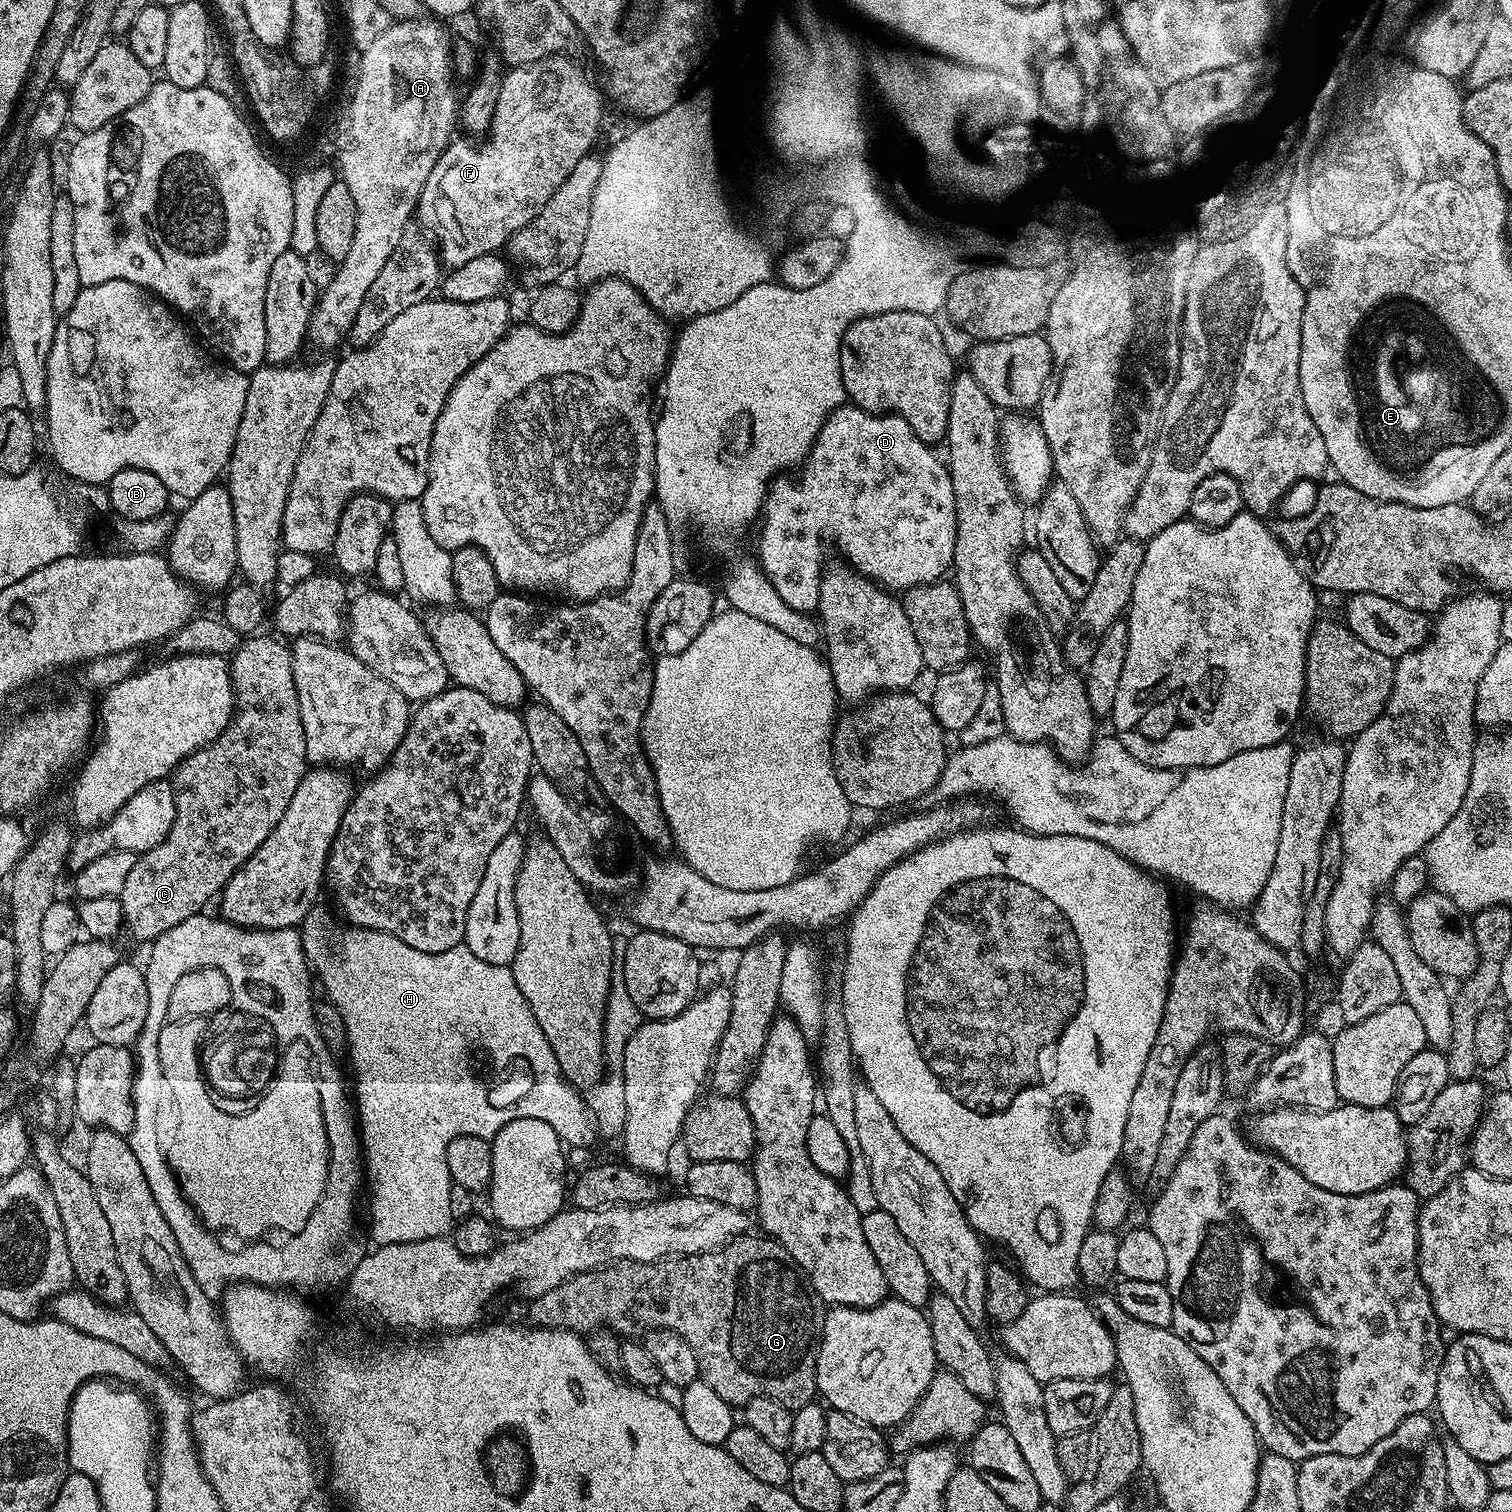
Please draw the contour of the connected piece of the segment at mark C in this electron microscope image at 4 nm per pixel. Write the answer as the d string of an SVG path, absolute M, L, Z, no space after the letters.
M252 634L247 638L241 639L239 646L230 656L230 671L232 673L232 693L236 695L236 706L232 714L232 720L226 726L224 732L214 742L210 742L204 748L197 750L193 756L187 756L184 761L176 767L176 771L170 777L170 783L174 790L174 826L170 826L170 834L158 846L154 846L149 852L141 852L136 857L134 867L131 868L129 876L126 878L126 886L122 886L119 894L120 905L124 911L122 917L126 925L126 932L129 932L136 940L151 942L166 934L170 926L184 924L186 918L201 915L208 903L215 901L223 892L228 879L245 864L258 850L262 842L278 826L286 806L290 806L290 798L294 798L294 790L298 790L298 782L302 782L305 772L310 765L306 754L306 734L302 730L302 714L298 710L298 690L294 690L294 666L292 665L291 647L283 639L275 638L271 640L265 634Z

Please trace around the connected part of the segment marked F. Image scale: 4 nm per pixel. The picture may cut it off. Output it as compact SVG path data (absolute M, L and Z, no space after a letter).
M557 54L533 64L509 67L500 81L498 102L487 136L482 142L453 139L438 158L434 170L430 170L430 178L426 178L426 186L422 186L422 194L416 201L414 216L433 236L431 239L445 269L466 266L474 258L499 253L514 233L538 214L550 194L566 182L576 163L593 151L592 143L600 132L600 110L579 70L564 58Z

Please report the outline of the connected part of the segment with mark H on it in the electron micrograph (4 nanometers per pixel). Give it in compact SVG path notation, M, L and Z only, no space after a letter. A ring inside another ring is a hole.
M320 906L312 908L310 914L306 914L304 923L299 925L298 931L311 971L318 977L322 987L328 991L328 998L334 1002L334 1006L338 1006L346 1026L348 1035L346 1052L347 1055L352 1055L352 1066L356 1070L354 1104L358 1109L358 1132L362 1156L366 1161L366 1184L372 1187L372 1236L376 1239L377 1245L422 1242L426 1238L447 1237L453 1231L454 1217L450 1210L450 1190L454 1183L454 1174L448 1165L448 1147L456 1136L491 1138L498 1134L498 1130L502 1130L502 1126L506 1126L506 1122L514 1122L514 1118L538 1118L542 1122L550 1122L550 1126L554 1126L554 1130L568 1148L592 1148L595 1145L595 1140L598 1140L596 1119L588 1109L588 1101L565 1080L560 1072L558 1058L554 1058L554 1050L550 1050L550 1042L546 1042L546 1034L542 1034L542 1026L538 1026L534 1010L530 1010L526 998L522 998L522 990L518 990L518 982L514 982L514 974L509 965L494 966L490 962L484 962L482 958L478 958L478 954L463 946L441 952L414 950L414 946L406 946L406 942L390 934L375 932L369 928L353 927L348 930L352 932L335 934L322 908ZM516 1060L525 1060L528 1063L532 1085L529 1086L525 1096L520 1096L509 1104L495 1104L492 1096L500 1092L500 1076L514 1071Z

